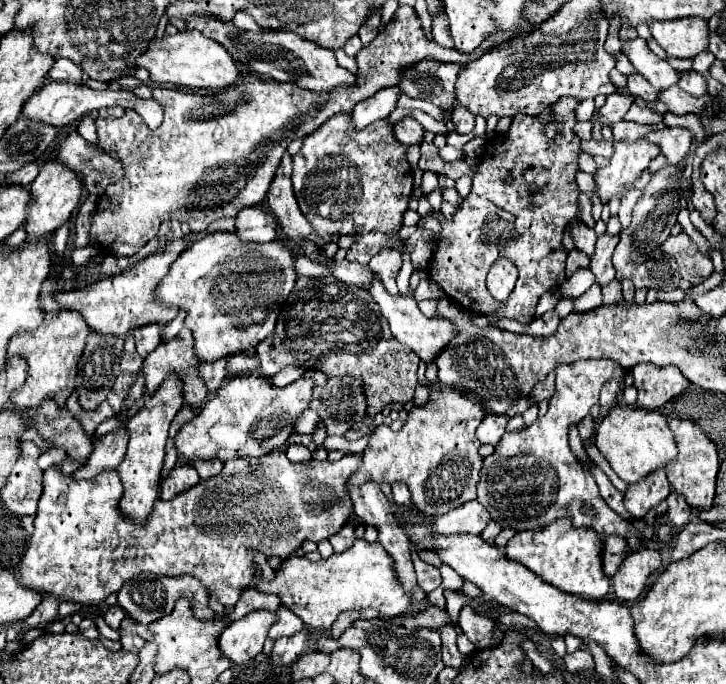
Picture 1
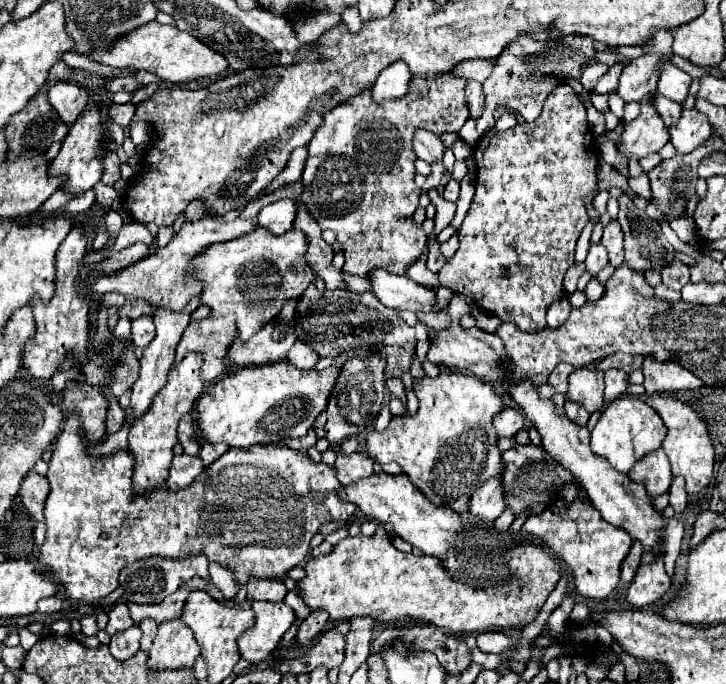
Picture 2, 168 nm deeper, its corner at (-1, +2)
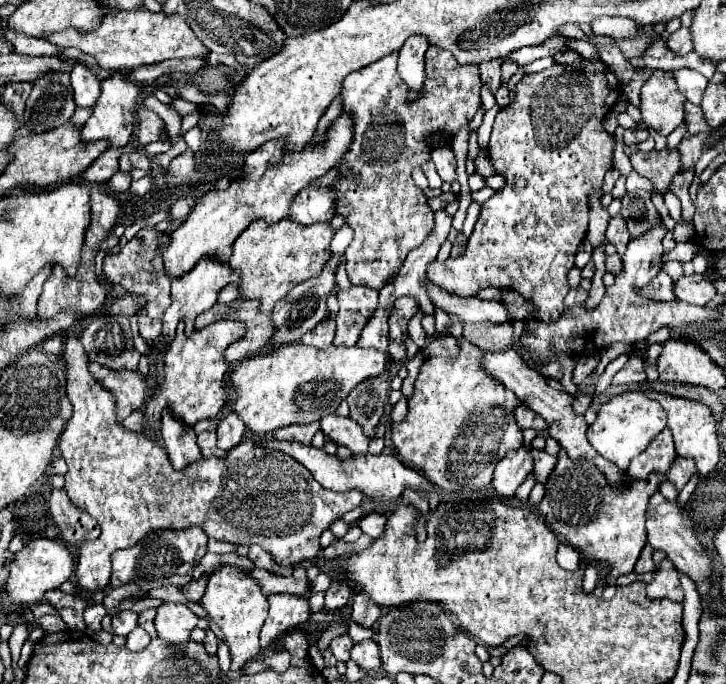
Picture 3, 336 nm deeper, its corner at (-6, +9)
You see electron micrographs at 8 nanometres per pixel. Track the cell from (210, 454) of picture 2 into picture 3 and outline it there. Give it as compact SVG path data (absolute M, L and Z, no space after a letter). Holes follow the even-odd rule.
M230 412L218 424L218 430L216 430L216 434L218 434L218 446L224 448L224 450L232 450L234 446L238 446L242 442L244 432L246 432L244 422L238 418L236 412Z

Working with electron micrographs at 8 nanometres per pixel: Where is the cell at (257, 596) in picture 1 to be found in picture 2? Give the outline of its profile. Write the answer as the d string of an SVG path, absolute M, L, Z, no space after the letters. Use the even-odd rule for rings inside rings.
M251 579L247 583L247 603L253 603L257 599L281 603L285 593L287 593L287 589L285 589L283 581L279 581L279 579L263 579L263 581Z

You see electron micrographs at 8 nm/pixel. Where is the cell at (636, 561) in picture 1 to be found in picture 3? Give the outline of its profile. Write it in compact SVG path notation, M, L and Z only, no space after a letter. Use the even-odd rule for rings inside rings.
M670 560L662 562L662 570L654 574L654 582L648 584L648 598L650 600L662 600L668 598L672 602L684 600L684 590L680 586L680 574L672 566Z

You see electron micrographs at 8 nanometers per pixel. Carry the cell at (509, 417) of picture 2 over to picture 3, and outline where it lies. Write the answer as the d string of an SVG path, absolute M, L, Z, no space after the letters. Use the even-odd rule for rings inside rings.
M518 406L516 408L516 422L518 422L518 426L524 430L524 428L538 428L538 430L542 430L542 428L546 428L546 424L540 424L538 420L540 420L540 416L534 412L534 410L530 410L528 406Z

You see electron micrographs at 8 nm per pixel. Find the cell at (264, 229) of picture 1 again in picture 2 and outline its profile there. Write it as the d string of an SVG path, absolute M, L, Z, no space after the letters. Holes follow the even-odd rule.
M293 199L275 201L271 205L265 205L257 213L257 223L275 235L289 231L293 227L293 221L295 221L295 201Z

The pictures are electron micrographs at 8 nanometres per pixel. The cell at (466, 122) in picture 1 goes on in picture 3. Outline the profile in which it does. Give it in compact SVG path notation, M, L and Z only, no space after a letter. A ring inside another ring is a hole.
M488 60L488 62L480 64L480 78L490 86L492 92L496 92L502 82L500 66L502 66L502 60Z

